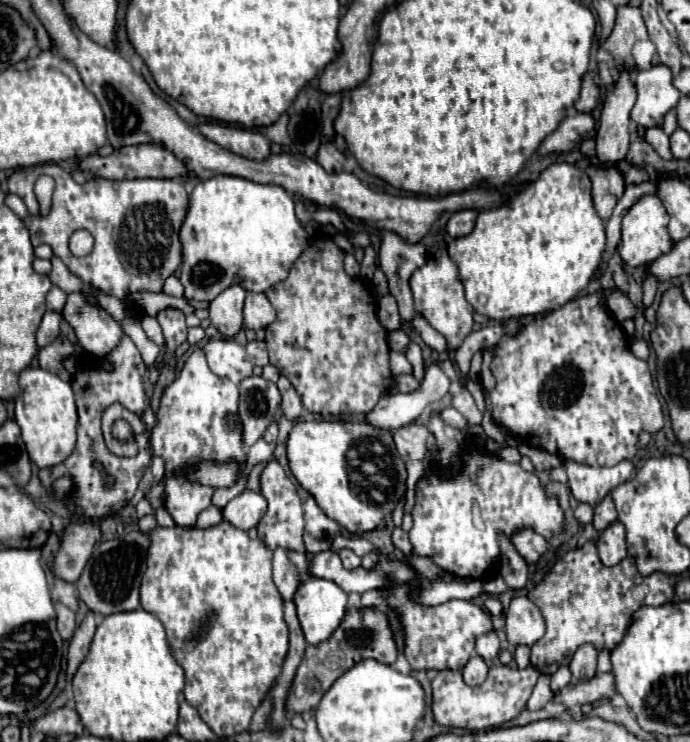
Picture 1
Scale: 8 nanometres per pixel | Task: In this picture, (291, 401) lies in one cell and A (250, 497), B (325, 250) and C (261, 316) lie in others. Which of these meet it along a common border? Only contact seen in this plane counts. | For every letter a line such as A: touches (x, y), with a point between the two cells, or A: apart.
A: apart
B: touches (295, 391)
C: apart

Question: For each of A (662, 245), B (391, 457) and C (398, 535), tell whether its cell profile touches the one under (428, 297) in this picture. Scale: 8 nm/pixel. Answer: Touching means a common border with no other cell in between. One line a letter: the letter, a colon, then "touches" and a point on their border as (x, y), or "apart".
A: apart
B: apart
C: apart

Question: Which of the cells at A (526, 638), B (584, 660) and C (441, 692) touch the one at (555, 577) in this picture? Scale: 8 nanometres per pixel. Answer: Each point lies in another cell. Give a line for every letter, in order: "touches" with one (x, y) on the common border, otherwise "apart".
A: touches (541, 615)
B: touches (579, 648)
C: touches (535, 668)

